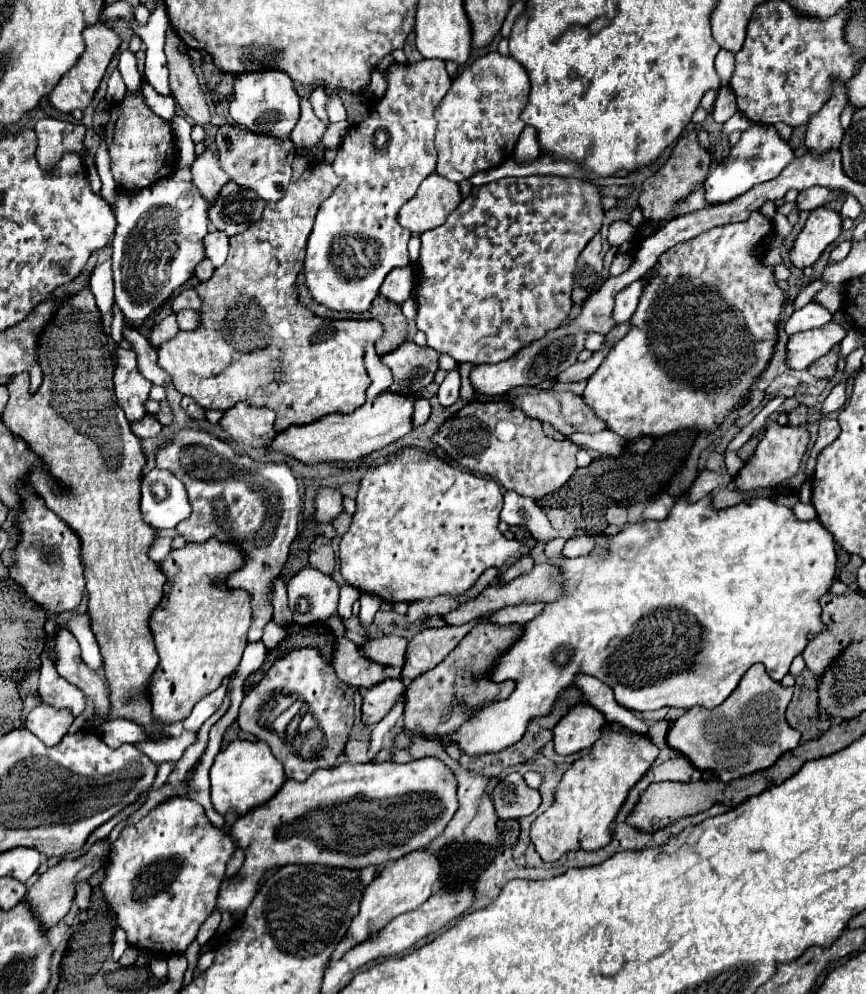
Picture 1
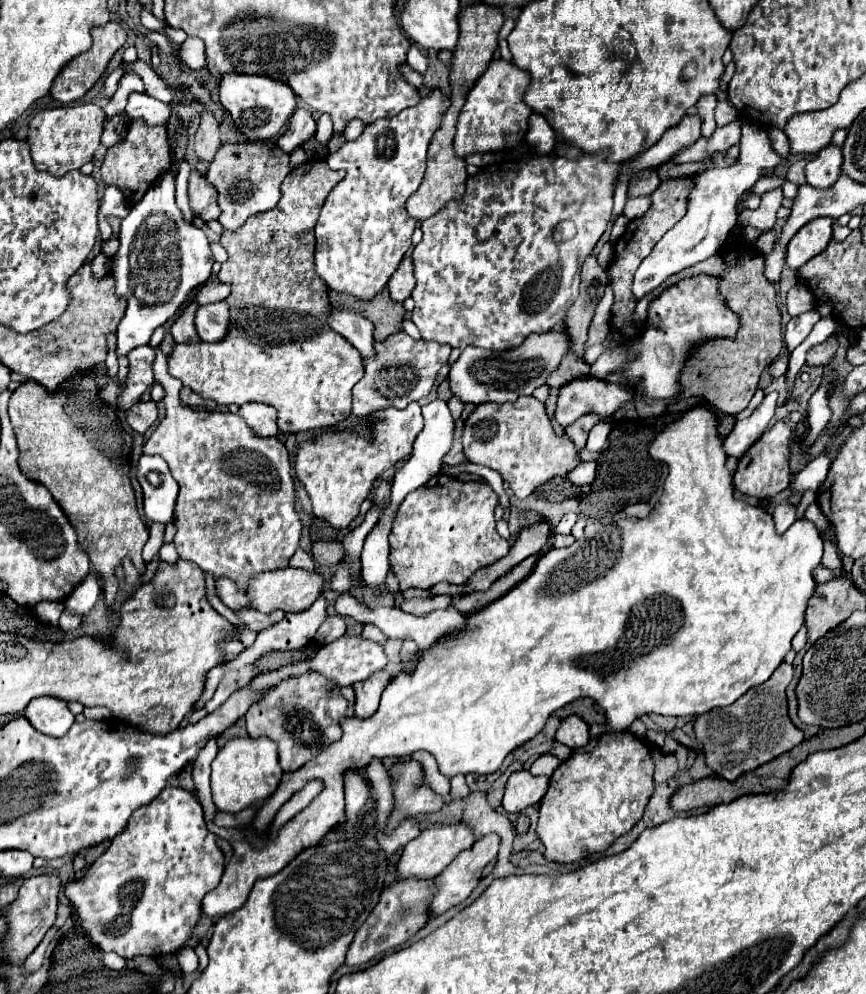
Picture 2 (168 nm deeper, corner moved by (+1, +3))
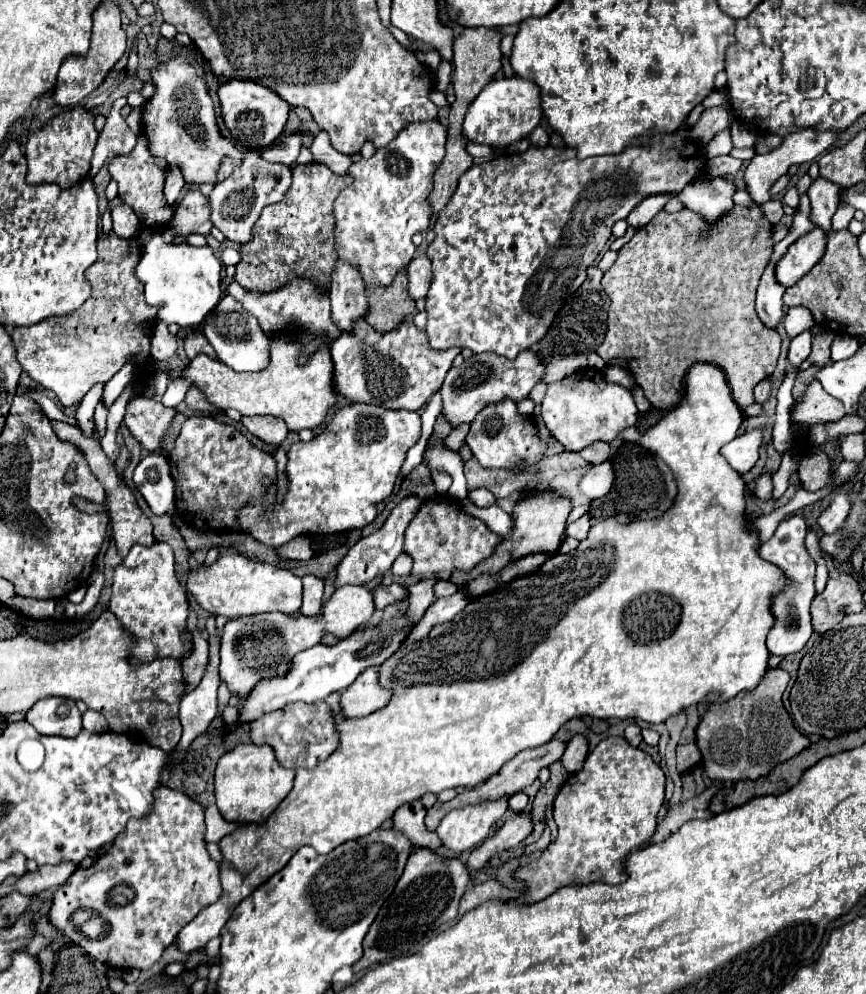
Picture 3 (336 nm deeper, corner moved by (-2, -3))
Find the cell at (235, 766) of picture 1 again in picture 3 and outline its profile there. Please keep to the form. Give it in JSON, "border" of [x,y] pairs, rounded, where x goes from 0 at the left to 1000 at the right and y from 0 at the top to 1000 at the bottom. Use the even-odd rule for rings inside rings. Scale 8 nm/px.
{"border":[[[274,748],[269,755],[260,757],[253,763],[248,775],[248,803],[251,811],[262,827],[276,829],[301,829],[313,817],[322,811],[322,807],[336,797],[341,777],[322,771],[318,767],[315,753],[308,748]]]}

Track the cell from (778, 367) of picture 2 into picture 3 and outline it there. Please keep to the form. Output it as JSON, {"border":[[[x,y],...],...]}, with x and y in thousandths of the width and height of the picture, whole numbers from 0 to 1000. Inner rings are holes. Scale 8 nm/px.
{"border":[[[881,382],[881,384],[876,384],[876,386],[872,388],[872,392],[870,392],[870,400],[872,400],[874,406],[883,404],[883,402],[888,400],[888,396],[890,396],[890,382]]]}

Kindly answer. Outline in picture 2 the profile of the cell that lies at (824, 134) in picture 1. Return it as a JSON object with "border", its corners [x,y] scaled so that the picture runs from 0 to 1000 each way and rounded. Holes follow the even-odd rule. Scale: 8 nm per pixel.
{"border":[[[954,145],[940,153],[938,161],[931,165],[931,183],[942,189],[956,189],[972,175],[972,149],[965,145]]]}

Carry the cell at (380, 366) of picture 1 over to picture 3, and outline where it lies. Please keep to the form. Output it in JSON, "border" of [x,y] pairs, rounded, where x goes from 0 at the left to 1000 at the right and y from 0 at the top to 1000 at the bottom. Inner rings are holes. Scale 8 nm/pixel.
{"border":[[[398,262],[387,264],[382,276],[382,312],[385,324],[398,334],[408,330],[408,324],[424,316],[421,286],[410,266]]]}

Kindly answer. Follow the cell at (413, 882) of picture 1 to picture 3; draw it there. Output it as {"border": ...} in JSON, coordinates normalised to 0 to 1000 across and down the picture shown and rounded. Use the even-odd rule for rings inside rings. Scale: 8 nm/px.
{"border":[[[588,799],[565,807],[555,805],[544,811],[532,811],[521,815],[507,829],[505,839],[514,853],[525,857],[537,857],[562,843],[567,831],[585,817]]]}

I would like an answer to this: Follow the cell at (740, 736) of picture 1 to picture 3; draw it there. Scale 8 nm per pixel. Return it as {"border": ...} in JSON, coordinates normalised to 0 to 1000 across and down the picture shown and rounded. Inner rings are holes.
{"border":[[[886,674],[881,684],[870,694],[858,694],[851,702],[816,712],[803,734],[803,748],[812,761],[812,773],[821,785],[851,787],[886,781],[897,769],[920,761],[934,751],[934,742],[918,732],[902,706],[909,686],[911,678],[906,674]]]}

